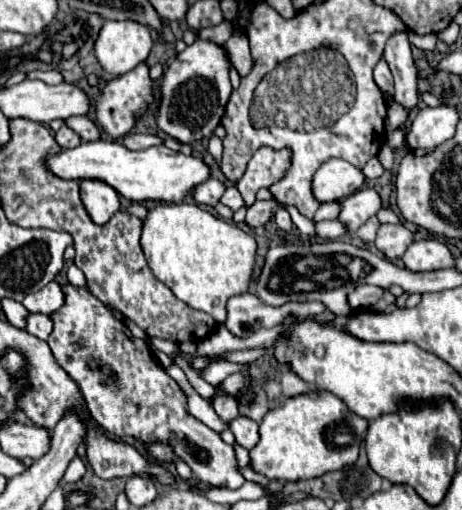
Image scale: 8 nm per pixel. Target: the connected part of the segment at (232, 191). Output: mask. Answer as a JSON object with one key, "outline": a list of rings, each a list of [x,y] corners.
{"outline":[[[231,184],[231,186],[227,188],[227,192],[223,194],[221,202],[223,202],[223,204],[227,204],[229,208],[233,208],[233,210],[239,210],[241,206],[245,206],[245,202],[243,202],[241,194],[237,192],[237,186],[235,186],[235,184]]]}

